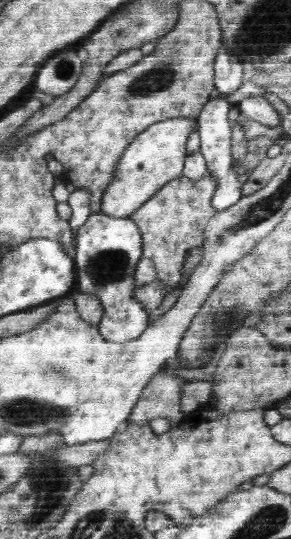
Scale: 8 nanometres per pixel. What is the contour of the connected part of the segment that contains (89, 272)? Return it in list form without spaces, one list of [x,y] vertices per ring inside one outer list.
[[[93,212],[75,237],[75,290],[99,297],[104,313],[98,326],[103,338],[113,343],[135,341],[149,327],[149,313],[133,296],[134,270],[142,255],[142,235],[131,217],[117,218]]]

